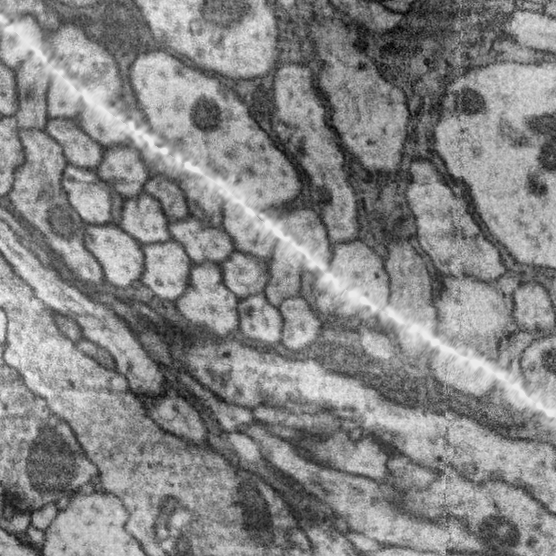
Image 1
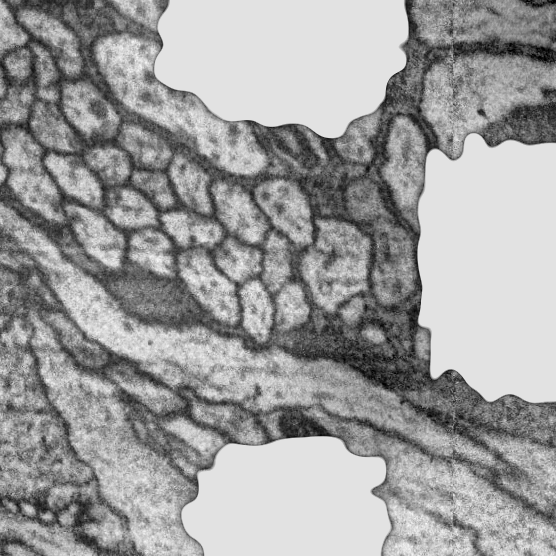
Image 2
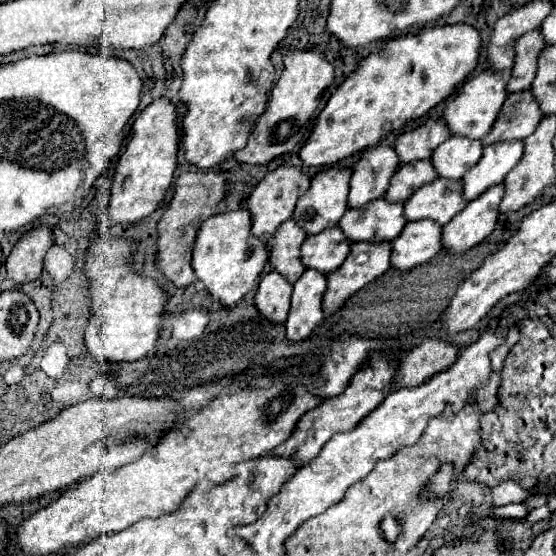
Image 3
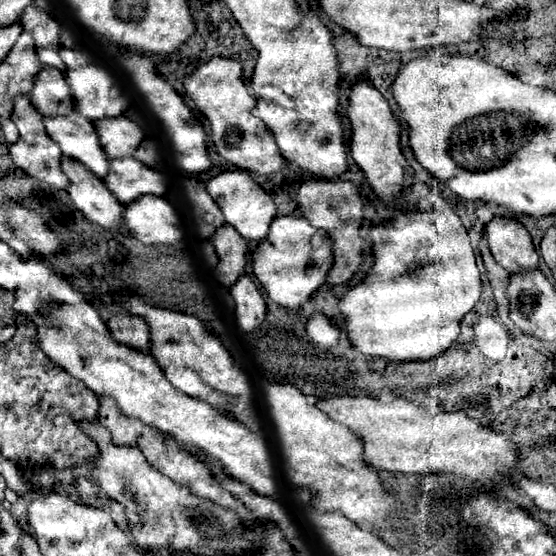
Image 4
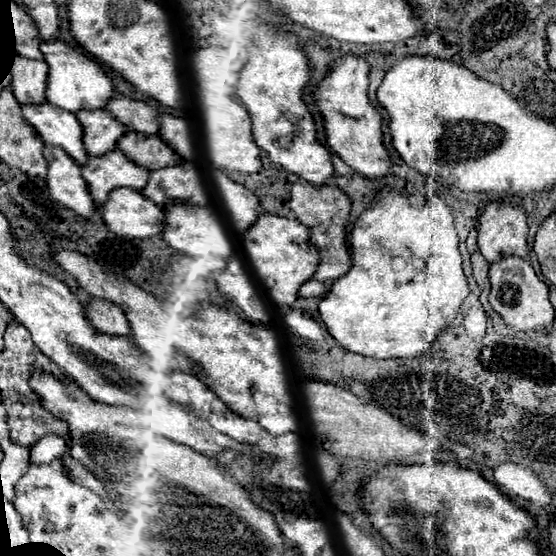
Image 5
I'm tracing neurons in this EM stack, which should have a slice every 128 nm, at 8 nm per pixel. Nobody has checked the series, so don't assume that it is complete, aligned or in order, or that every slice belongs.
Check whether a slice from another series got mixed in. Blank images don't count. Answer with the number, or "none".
none

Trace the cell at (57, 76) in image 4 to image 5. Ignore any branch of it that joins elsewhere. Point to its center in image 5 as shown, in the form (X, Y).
(29, 77)

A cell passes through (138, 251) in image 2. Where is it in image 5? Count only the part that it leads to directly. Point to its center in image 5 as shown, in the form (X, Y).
(130, 216)

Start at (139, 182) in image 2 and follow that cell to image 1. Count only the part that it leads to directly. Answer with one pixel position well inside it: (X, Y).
(172, 202)

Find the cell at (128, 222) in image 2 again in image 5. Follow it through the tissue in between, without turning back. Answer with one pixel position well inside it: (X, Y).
(110, 172)

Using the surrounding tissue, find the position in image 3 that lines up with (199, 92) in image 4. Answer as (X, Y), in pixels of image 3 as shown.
(330, 78)

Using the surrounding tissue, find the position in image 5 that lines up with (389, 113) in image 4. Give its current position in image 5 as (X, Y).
(385, 120)

